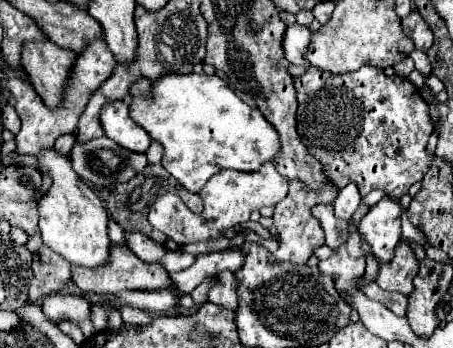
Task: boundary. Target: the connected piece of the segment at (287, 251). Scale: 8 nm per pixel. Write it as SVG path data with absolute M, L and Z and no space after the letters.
M292 179L288 195L276 203L276 211L272 215L274 219L274 227L278 231L280 237L280 247L274 253L274 259L278 261L290 261L290 263L298 263L304 265L310 255L324 243L324 231L320 227L320 223L314 219L314 215L310 213L310 209L318 203L332 203L338 195L338 189L332 187L324 187L324 191L308 191L308 187L304 187L304 183L296 183L296 179Z

